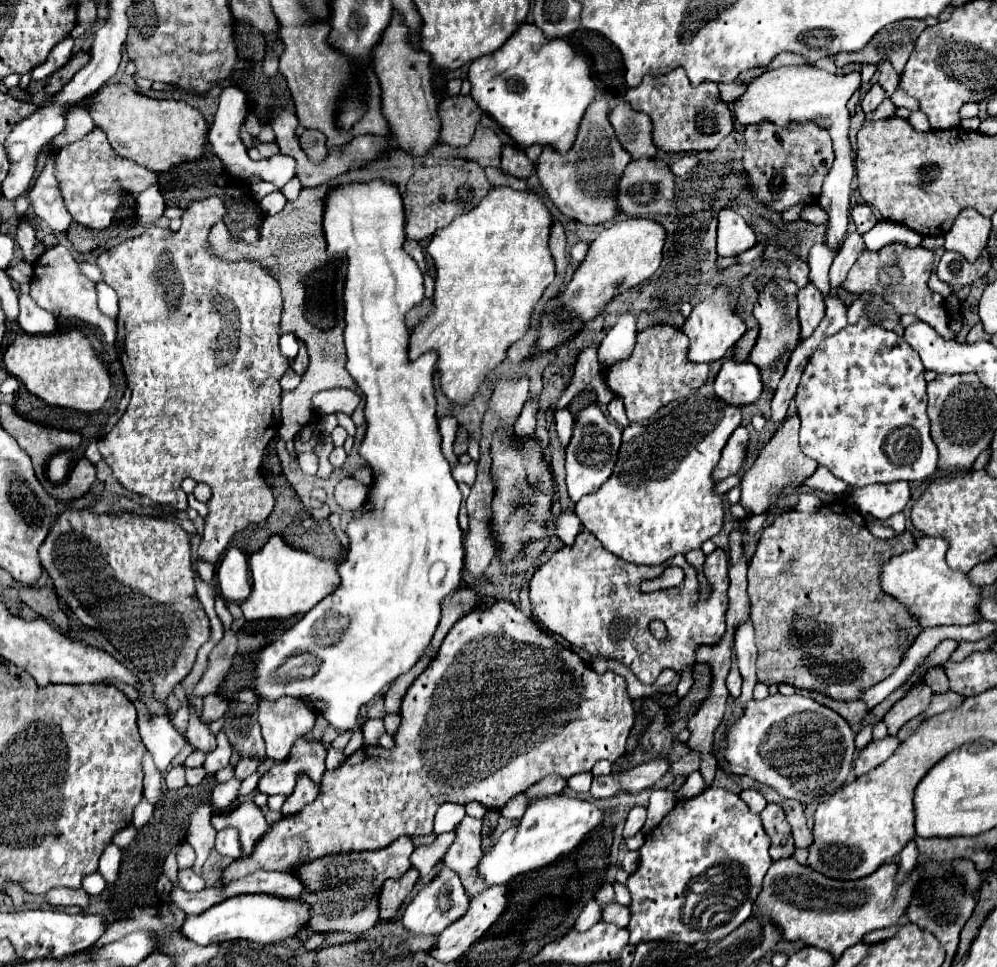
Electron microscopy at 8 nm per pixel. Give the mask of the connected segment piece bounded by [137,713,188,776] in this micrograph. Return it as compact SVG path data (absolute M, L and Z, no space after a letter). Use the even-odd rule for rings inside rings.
M138 713L137 724L144 746L154 756L158 772L164 776L172 759L188 742L172 728L167 716L154 716L154 713Z

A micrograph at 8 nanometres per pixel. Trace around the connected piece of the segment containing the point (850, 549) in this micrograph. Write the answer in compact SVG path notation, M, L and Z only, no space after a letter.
M836 502L836 504L828 504L818 508L812 514L802 514L802 512L786 512L782 516L778 516L772 524L768 524L758 540L754 558L750 560L748 566L748 598L752 602L752 626L756 632L756 646L758 646L758 680L764 684L794 684L796 688L804 688L804 690L814 690L820 694L826 694L834 700L840 702L850 702L850 700L862 700L864 692L870 690L872 686L876 686L878 682L882 682L884 678L888 678L900 664L902 658L902 644L898 644L898 634L904 636L914 636L914 640L918 638L918 634L922 632L922 626L918 622L918 618L910 612L908 606L904 606L902 602L898 602L896 598L892 598L890 594L886 594L880 588L880 576L882 576L882 564L888 562L890 558L910 552L916 546L916 538L912 532L904 530L902 534L890 538L890 540L880 540L874 538L868 528L866 522L862 518L862 514L854 508L854 504L850 502Z

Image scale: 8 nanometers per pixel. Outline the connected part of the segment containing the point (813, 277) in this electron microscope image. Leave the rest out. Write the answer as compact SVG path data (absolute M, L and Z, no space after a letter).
M814 244L808 252L808 266L810 266L810 282L826 294L828 288L828 270L834 260L834 252L826 248L826 244Z

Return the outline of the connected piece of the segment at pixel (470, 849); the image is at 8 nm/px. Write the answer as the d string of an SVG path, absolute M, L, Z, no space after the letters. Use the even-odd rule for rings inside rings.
M464 816L462 822L454 828L454 834L456 838L450 844L448 852L444 854L444 864L458 872L466 888L466 894L476 896L486 888L484 884L478 884L478 878L474 876L474 868L478 866L478 856L482 856L482 848L480 848L482 820Z

